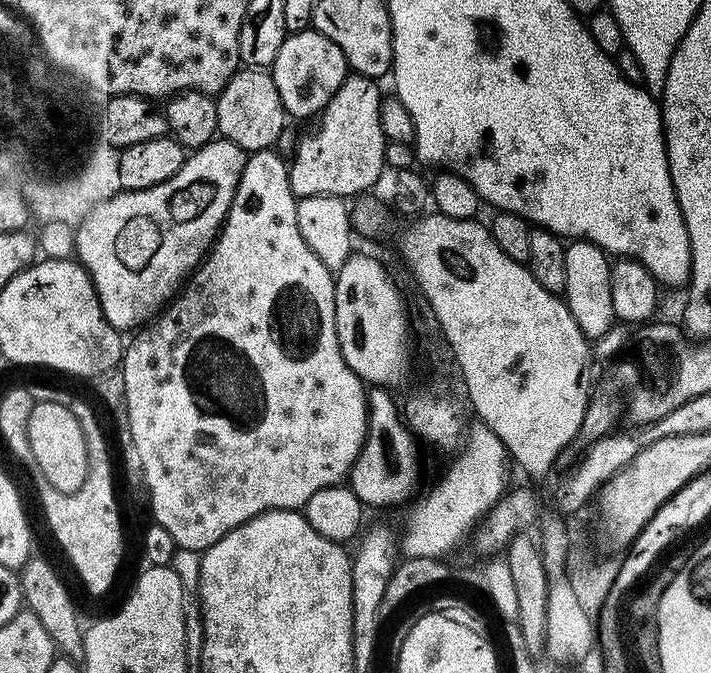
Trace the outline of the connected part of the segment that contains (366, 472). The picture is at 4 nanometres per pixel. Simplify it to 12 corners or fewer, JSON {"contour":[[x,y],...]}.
{"contour":[[384,386],[346,481],[369,509],[420,484],[421,445]]}

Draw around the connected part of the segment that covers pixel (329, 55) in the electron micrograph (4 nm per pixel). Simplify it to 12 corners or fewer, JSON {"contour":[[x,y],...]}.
{"contour":[[311,30],[285,35],[270,71],[289,117],[323,112],[350,75]]}

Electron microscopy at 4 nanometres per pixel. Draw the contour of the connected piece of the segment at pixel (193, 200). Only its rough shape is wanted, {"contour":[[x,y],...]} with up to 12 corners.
{"contour":[[245,159],[90,207],[74,252],[110,326],[139,329],[220,235]]}

